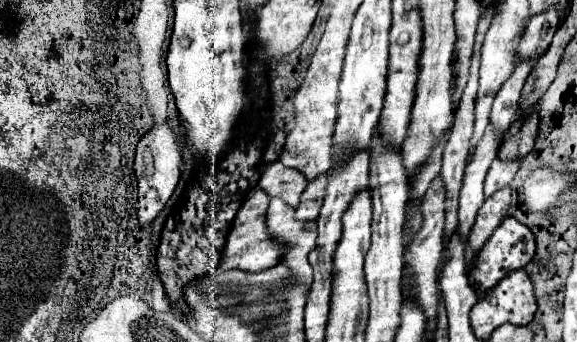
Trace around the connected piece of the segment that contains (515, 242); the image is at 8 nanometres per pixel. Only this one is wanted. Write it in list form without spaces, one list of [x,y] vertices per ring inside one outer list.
[[[505,218],[501,222],[501,226],[493,232],[493,236],[485,242],[485,246],[477,252],[477,260],[473,262],[473,268],[469,272],[469,280],[479,292],[487,292],[499,280],[503,280],[509,272],[527,266],[531,262],[533,254],[535,254],[533,232],[527,226],[523,226],[521,222],[517,222],[515,218]]]

